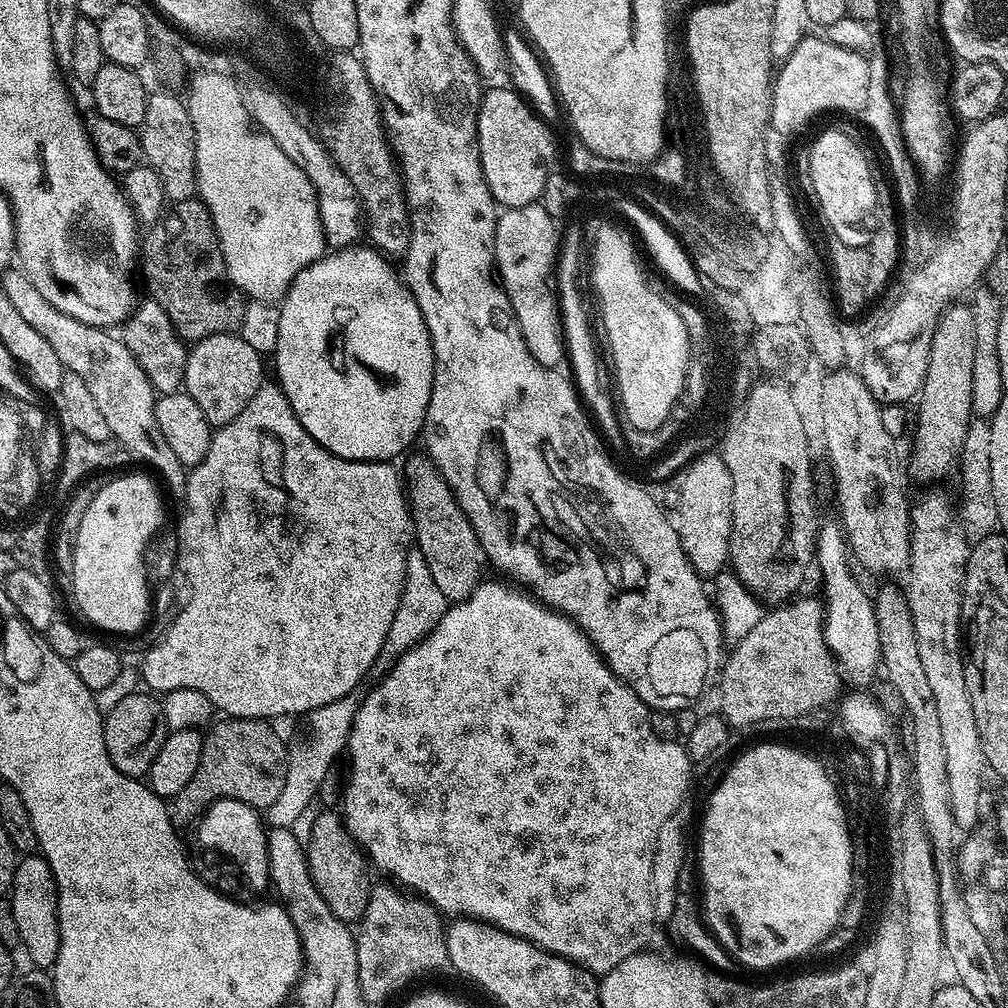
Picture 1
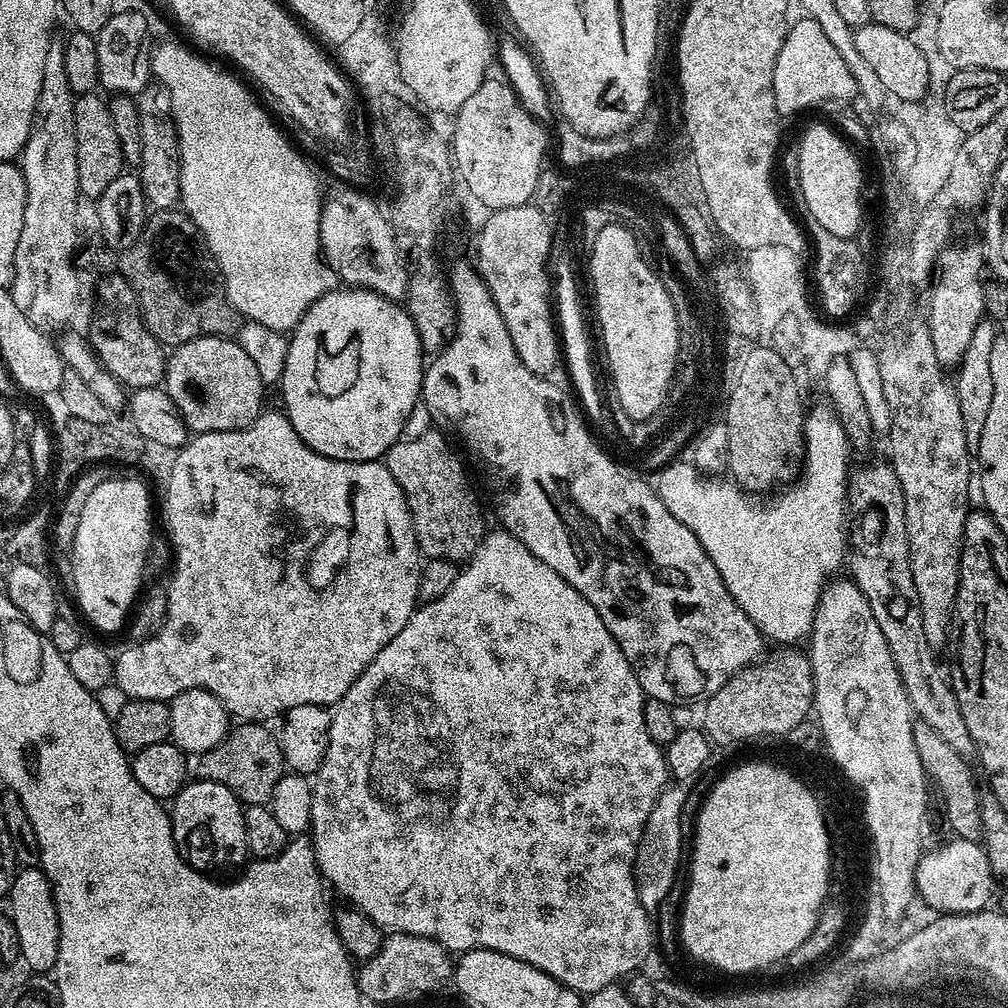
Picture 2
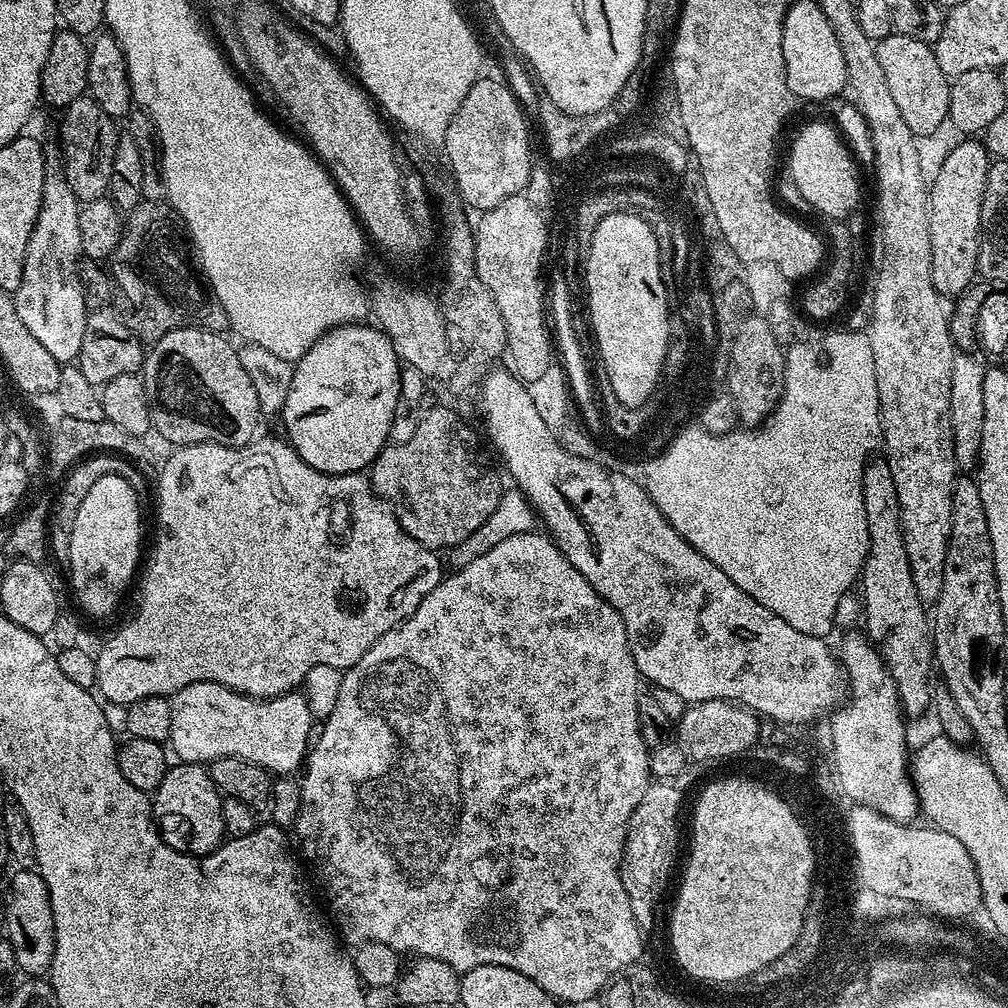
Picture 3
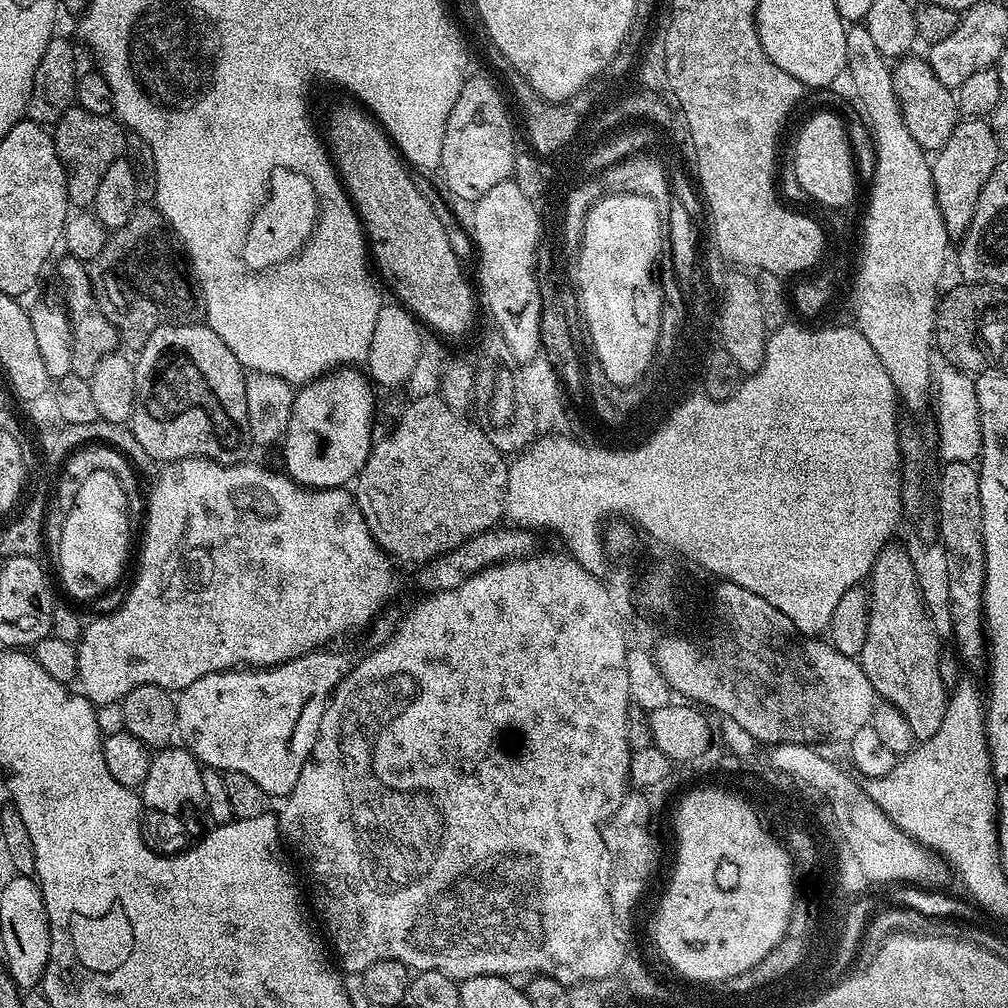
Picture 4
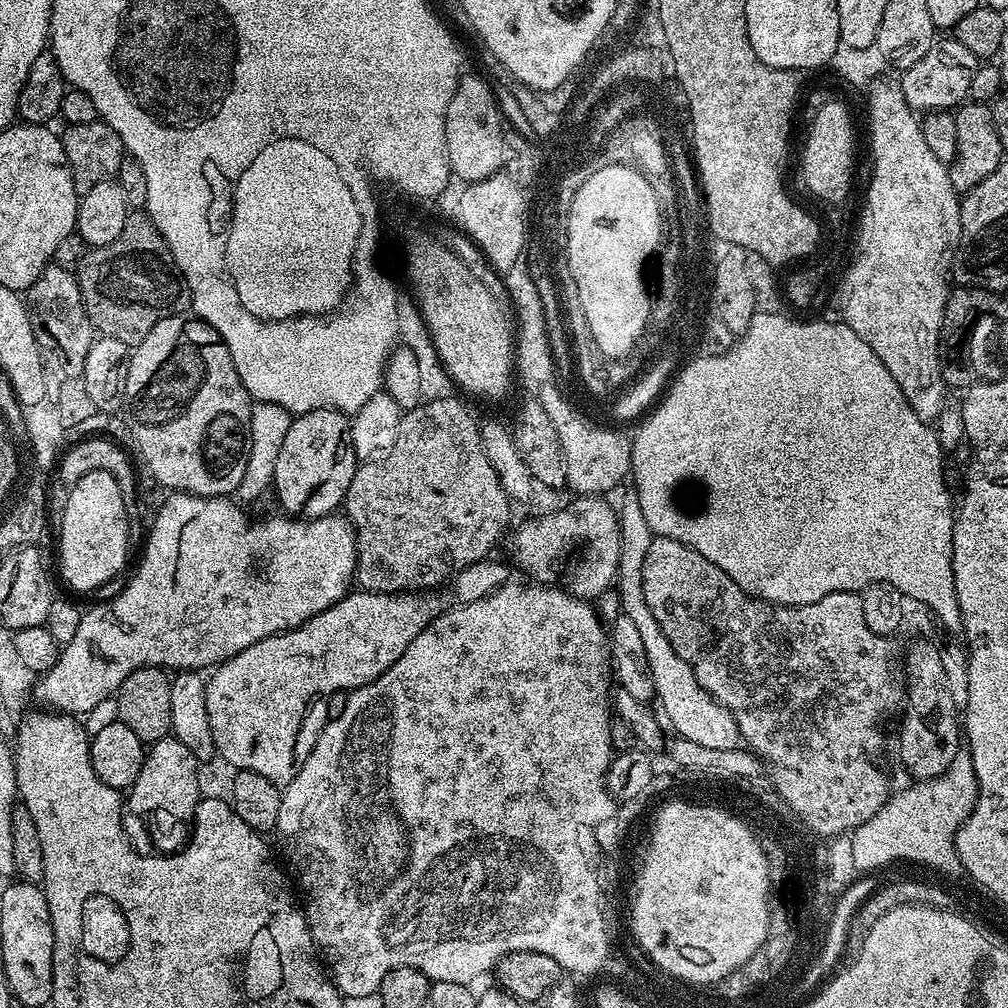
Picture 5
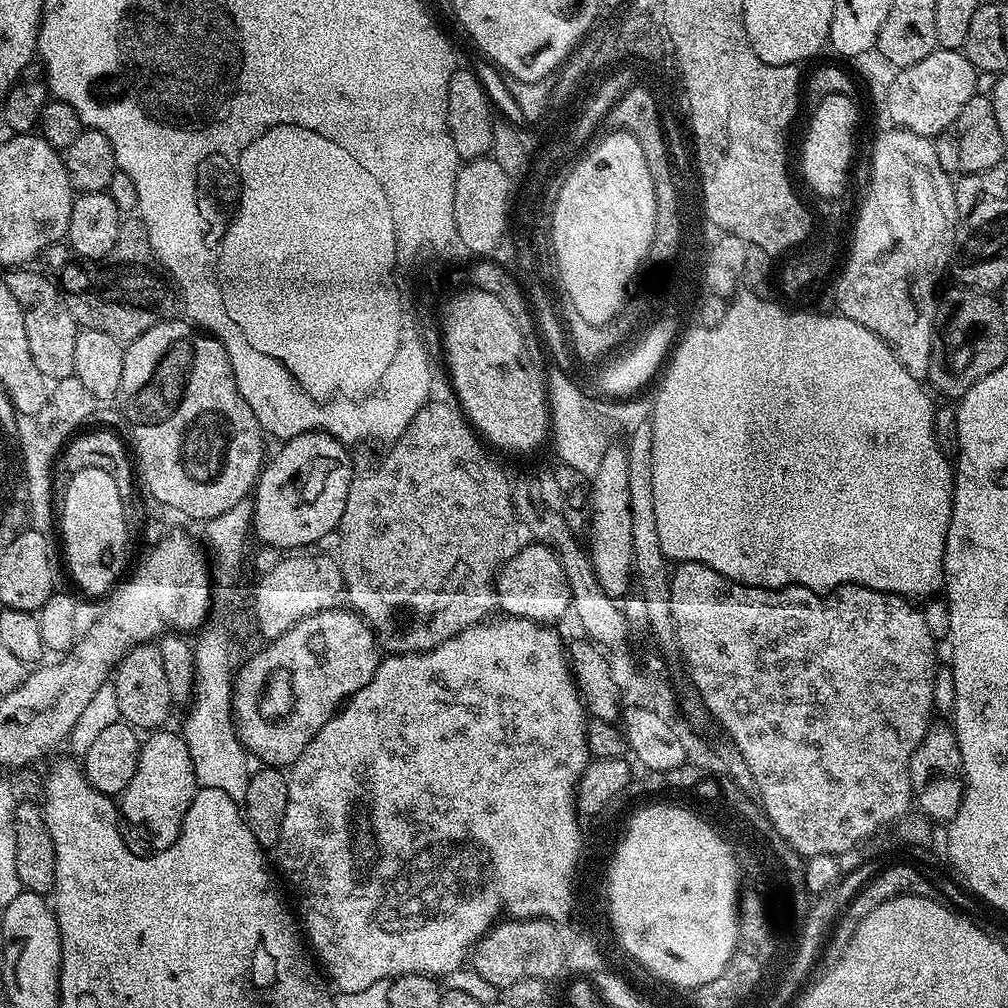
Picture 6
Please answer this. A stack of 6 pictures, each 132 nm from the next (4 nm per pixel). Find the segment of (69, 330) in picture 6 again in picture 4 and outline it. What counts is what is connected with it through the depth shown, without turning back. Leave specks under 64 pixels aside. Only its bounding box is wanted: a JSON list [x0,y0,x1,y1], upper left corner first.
[55,254,118,380]

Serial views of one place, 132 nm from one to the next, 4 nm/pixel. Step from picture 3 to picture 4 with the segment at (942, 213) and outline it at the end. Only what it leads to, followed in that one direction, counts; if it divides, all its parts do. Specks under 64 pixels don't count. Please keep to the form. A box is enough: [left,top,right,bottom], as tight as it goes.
[931,118,1002,238]

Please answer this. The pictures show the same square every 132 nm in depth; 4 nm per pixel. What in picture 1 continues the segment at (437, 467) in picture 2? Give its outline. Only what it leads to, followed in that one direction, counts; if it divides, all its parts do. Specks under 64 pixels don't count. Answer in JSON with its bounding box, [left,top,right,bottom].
[406,455,486,604]

